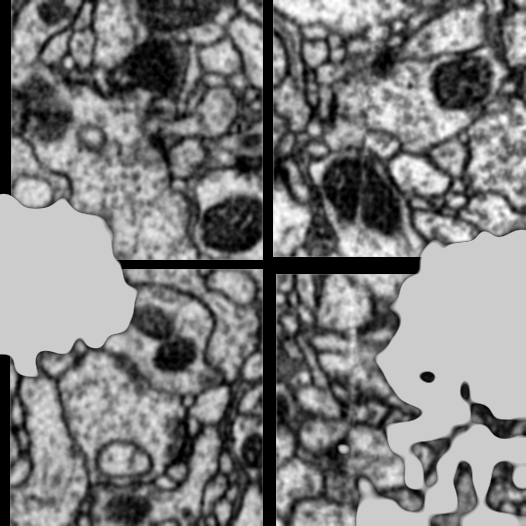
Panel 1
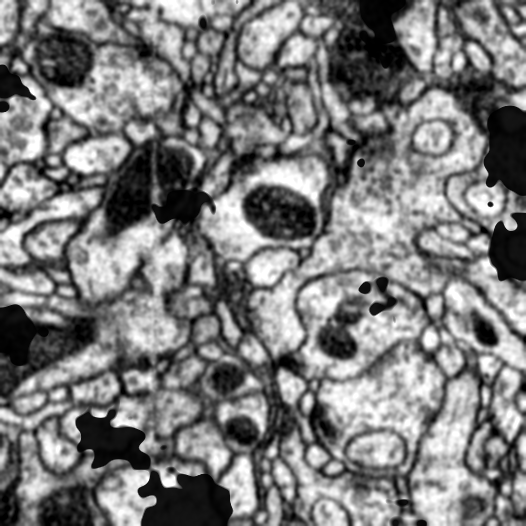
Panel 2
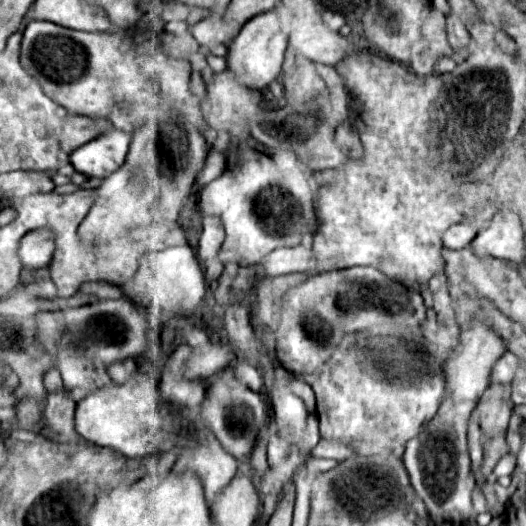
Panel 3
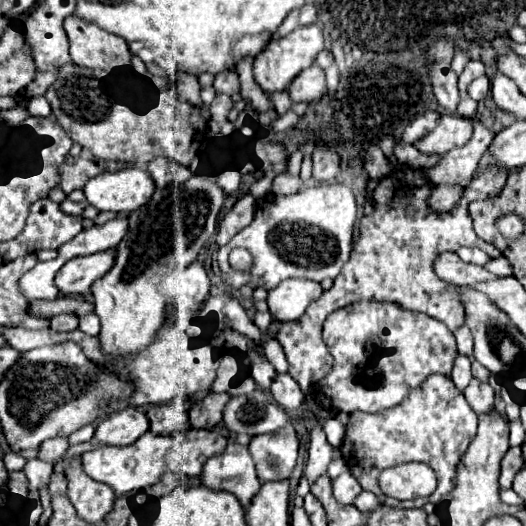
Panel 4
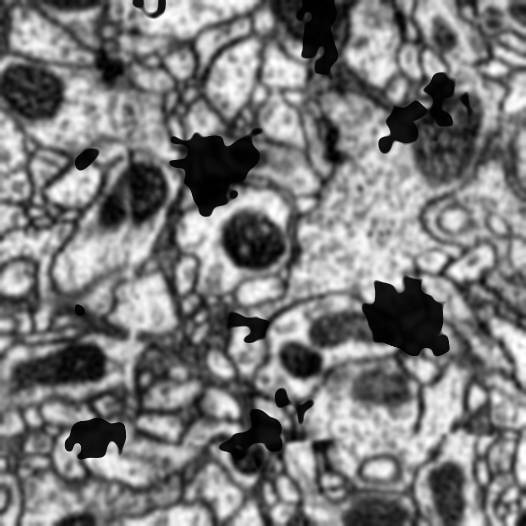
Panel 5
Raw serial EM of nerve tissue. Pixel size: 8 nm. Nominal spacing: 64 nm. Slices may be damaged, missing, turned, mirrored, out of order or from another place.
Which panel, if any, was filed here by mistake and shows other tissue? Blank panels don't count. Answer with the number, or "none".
none

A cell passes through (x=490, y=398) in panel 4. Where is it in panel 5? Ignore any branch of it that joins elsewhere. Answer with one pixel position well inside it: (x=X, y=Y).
(x=426, y=370)

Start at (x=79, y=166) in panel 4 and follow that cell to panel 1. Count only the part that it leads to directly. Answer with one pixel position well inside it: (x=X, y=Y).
(x=449, y=157)

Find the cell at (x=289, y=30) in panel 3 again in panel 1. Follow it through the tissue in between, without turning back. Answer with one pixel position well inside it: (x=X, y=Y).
(x=222, y=59)

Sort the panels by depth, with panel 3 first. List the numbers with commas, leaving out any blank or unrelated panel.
3, 5, 1, 2, 4

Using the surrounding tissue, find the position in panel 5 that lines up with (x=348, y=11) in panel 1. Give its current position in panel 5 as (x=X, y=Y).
(x=150, y=25)

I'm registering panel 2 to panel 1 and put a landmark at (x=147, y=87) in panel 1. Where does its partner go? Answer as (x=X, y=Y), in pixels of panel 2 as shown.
(x=375, y=81)

